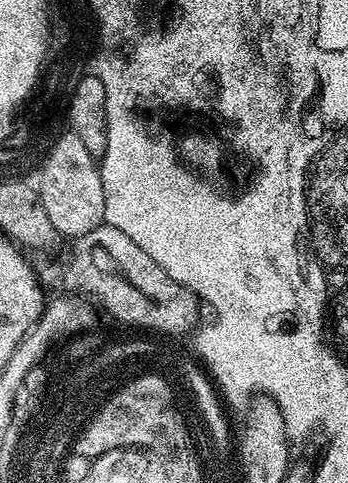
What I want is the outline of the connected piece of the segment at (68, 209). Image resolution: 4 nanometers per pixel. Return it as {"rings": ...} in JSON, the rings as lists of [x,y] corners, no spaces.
{"rings":[[[78,138],[62,139],[45,174],[45,194],[47,194],[48,213],[52,213],[52,224],[59,235],[73,240],[92,232],[106,221],[106,192],[102,175],[96,175],[90,155]]]}

